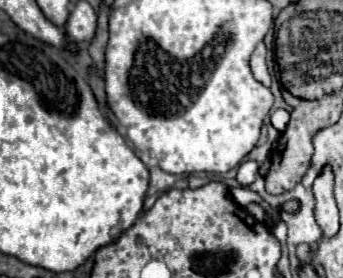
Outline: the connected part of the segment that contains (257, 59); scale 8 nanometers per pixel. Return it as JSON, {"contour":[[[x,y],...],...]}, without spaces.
{"contour":[[[260,42],[256,46],[256,50],[252,52],[252,60],[250,60],[250,68],[252,68],[252,74],[258,82],[262,82],[264,86],[270,87],[272,83],[272,77],[266,65],[267,47],[264,46],[264,42]]]}

